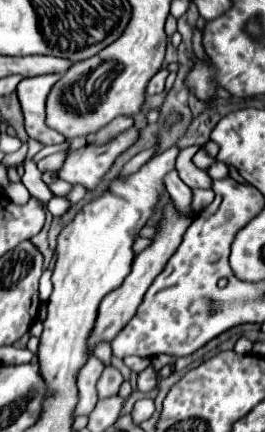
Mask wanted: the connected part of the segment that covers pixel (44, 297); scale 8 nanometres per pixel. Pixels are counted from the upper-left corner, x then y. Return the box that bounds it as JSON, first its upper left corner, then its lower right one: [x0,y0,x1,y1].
[38,269,53,303]

